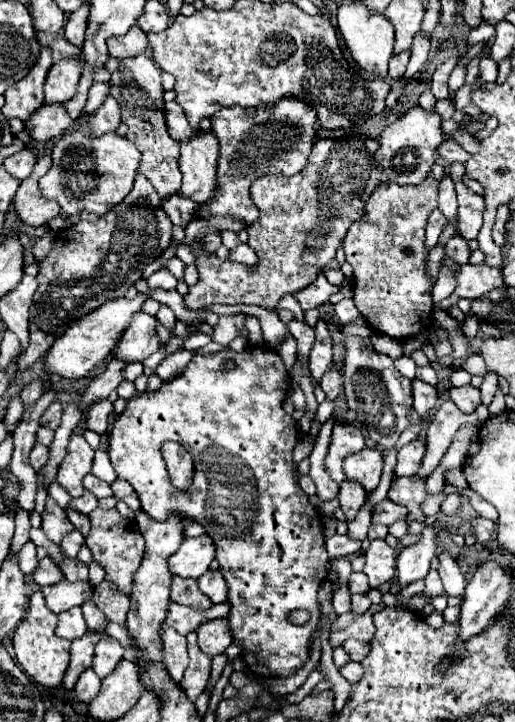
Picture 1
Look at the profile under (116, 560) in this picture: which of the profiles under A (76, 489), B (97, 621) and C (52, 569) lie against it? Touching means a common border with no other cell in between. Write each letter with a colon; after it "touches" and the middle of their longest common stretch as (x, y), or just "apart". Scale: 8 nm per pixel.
A: apart
B: apart
C: apart

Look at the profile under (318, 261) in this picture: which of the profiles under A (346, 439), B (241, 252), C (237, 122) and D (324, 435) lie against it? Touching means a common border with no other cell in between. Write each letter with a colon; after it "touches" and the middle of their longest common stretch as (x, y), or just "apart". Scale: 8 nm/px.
A: apart
B: touches (246, 264)
C: touches (277, 176)
D: apart

